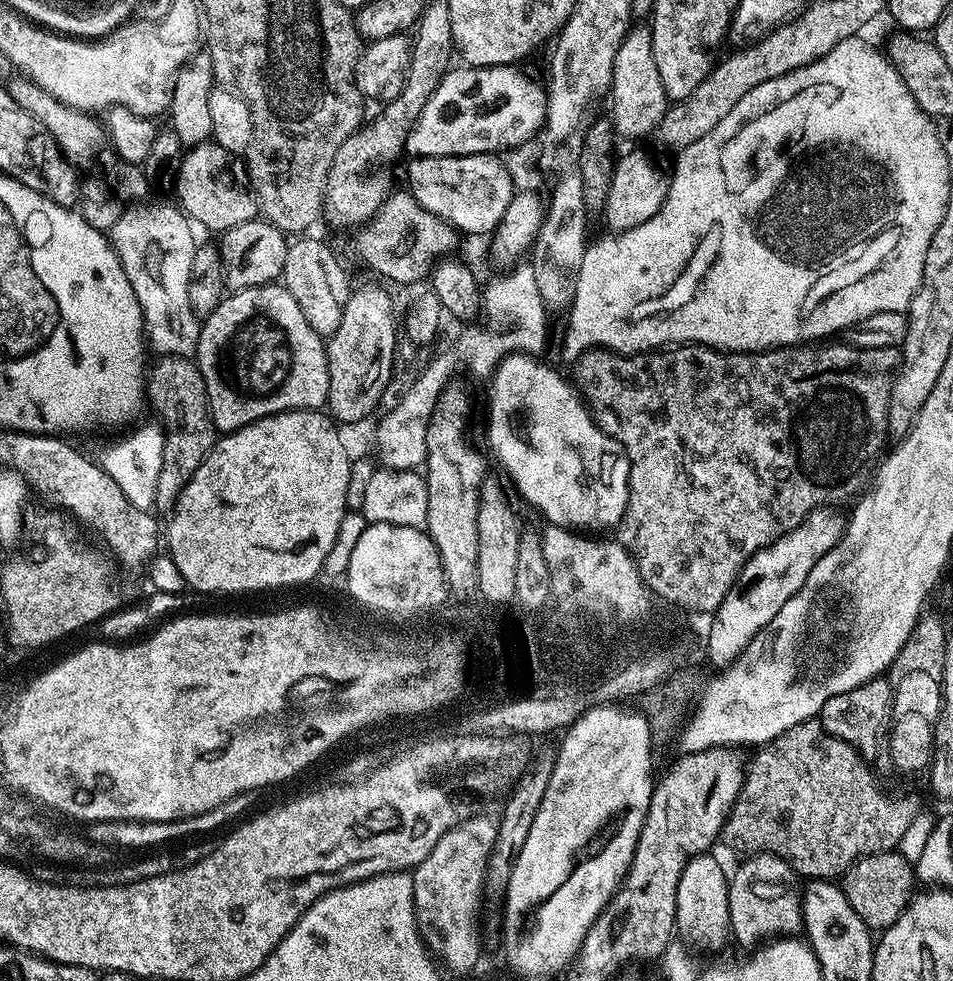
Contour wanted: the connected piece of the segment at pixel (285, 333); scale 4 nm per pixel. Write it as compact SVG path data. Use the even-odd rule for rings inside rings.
M276 282L225 295L222 303L203 321L194 359L200 365L200 373L206 382L208 409L220 434L236 432L265 416L320 410L328 403L328 353L325 341L312 329L310 322L306 322L302 310L298 310L298 302L294 302L294 298L290 298L290 294ZM251 344L268 344L269 354L280 360L280 365L257 378L256 388L260 392L248 393L252 388L252 368L248 365L248 347Z

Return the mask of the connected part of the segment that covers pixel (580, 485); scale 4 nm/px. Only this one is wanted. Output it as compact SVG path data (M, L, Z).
M516 354L511 357L510 362L512 362L512 368L506 368L506 366L500 366L496 368L494 372L492 372L490 376L490 382L492 382L492 385L488 388L488 448L490 451L493 452L494 455L496 455L496 460L498 463L501 464L502 467L505 468L506 471L508 471L508 476L510 479L512 479L512 484L514 487L517 488L518 491L520 491L520 496L522 499L525 500L528 504L533 504L534 507L537 508L538 511L541 512L542 515L545 516L546 519L548 519L547 523L549 525L555 526L557 528L566 528L569 530L592 530L588 528L612 528L615 529L617 525L619 525L619 522L621 518L624 516L624 511L626 510L626 506L628 505L628 478L632 475L632 461L628 459L628 453L625 452L624 446L617 442L613 436L607 436L606 433L604 433L600 429L600 425L596 423L595 420L592 418L592 413L581 393L577 391L575 387L571 383L568 384L566 381L563 380L562 377L559 376L558 373L555 372L554 369L551 368L548 364L543 364L542 359L537 358L535 355L527 355L527 354Z

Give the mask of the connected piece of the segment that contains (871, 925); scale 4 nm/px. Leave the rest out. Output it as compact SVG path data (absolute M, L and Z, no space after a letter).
M899 851L879 852L873 856L864 856L860 860L848 867L847 872L842 876L842 887L846 898L850 902L850 906L854 906L854 914L858 914L858 918L862 918L862 922L866 922L866 926L870 930L883 930L889 928L894 922L898 922L898 918L904 913L908 906L909 900L914 895L914 868L904 856L899 856Z

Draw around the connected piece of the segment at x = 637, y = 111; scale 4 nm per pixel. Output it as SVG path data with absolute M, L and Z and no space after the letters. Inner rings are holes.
M647 23L639 24L629 28L622 46L618 46L618 54L614 54L610 115L621 137L655 133L660 120L670 107L668 95L662 90L662 78L658 78L658 66L654 63L651 27Z

